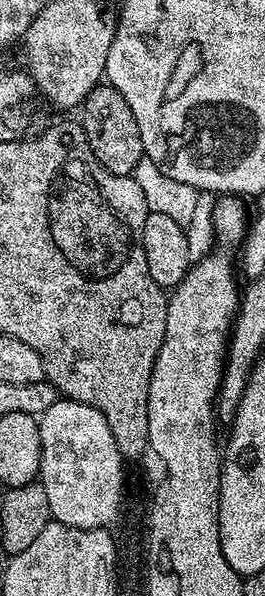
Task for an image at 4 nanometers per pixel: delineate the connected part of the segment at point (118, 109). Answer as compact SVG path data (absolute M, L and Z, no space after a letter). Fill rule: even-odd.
M100 84L96 88L92 88L92 92L88 92L88 96L80 107L80 113L82 113L82 118L80 117L81 128L86 133L88 144L100 165L116 176L133 175L134 169L144 155L140 140L140 128L136 125L136 116L132 116L132 108L128 108L128 100L124 100L124 96L120 96L120 92L116 92L114 86Z

